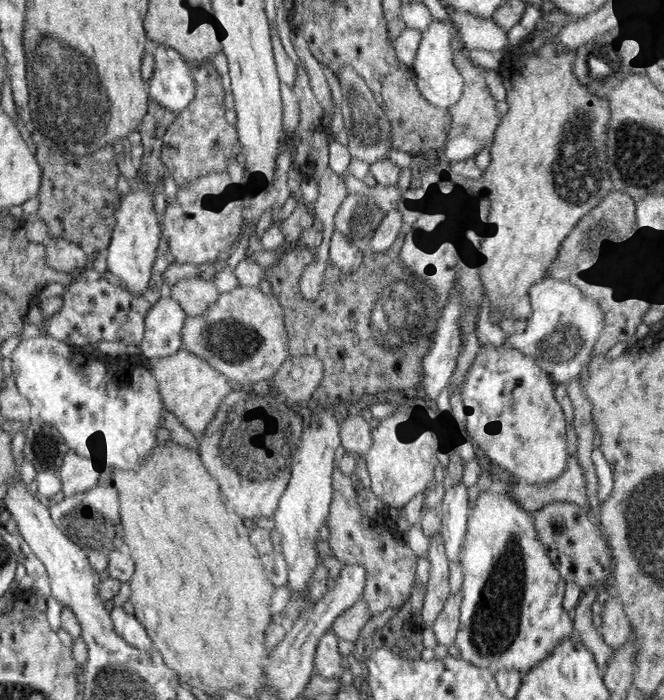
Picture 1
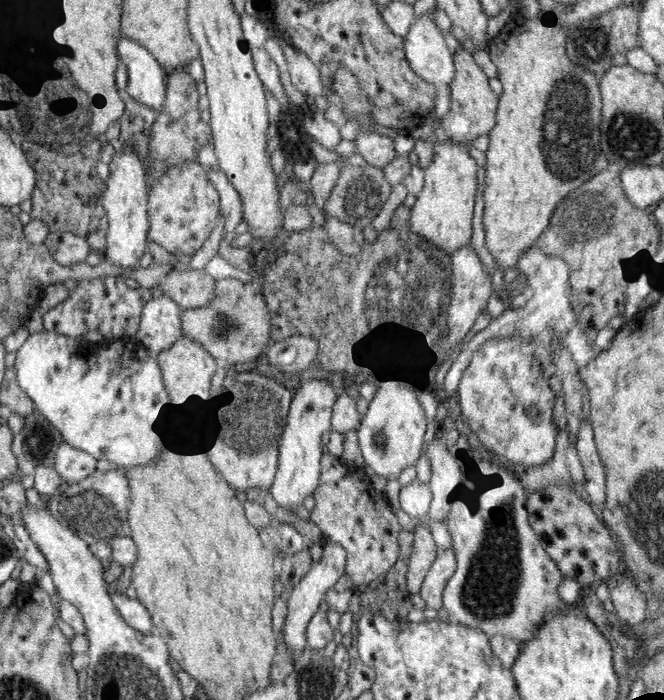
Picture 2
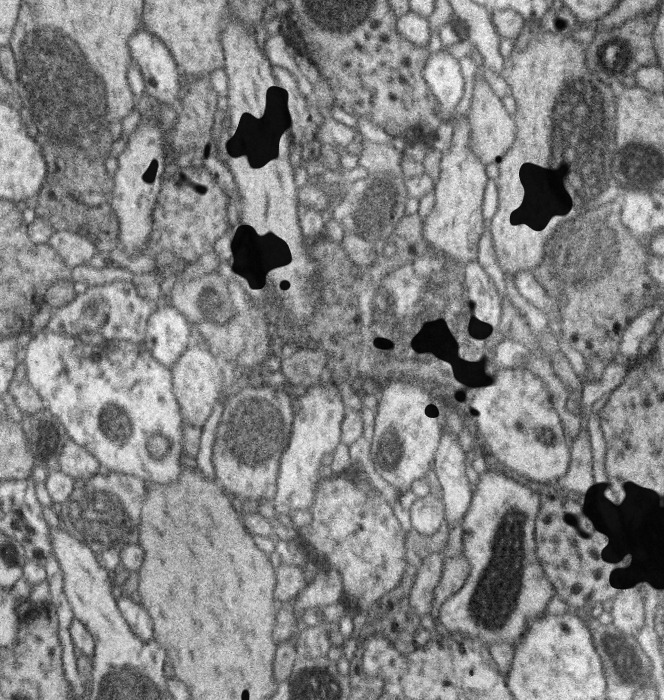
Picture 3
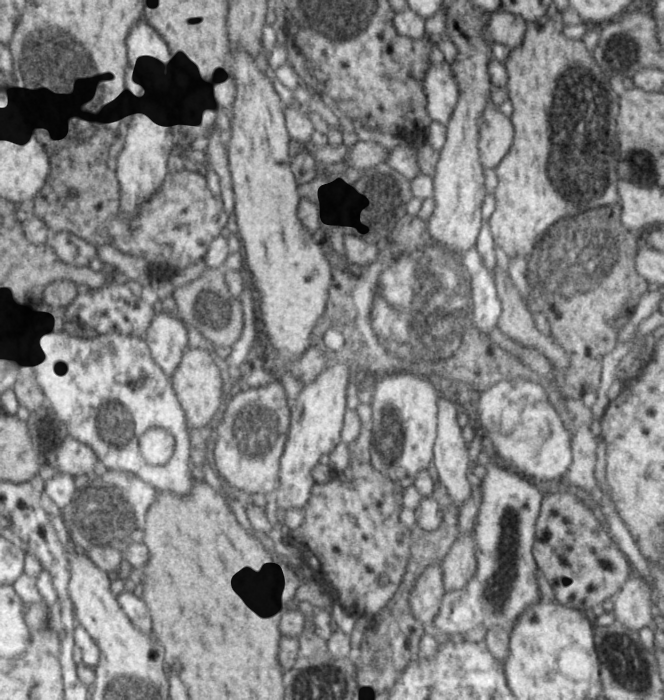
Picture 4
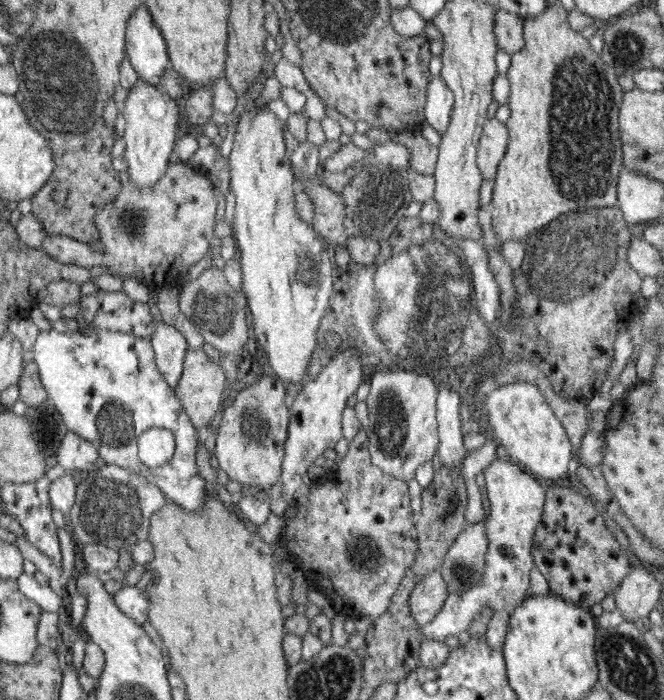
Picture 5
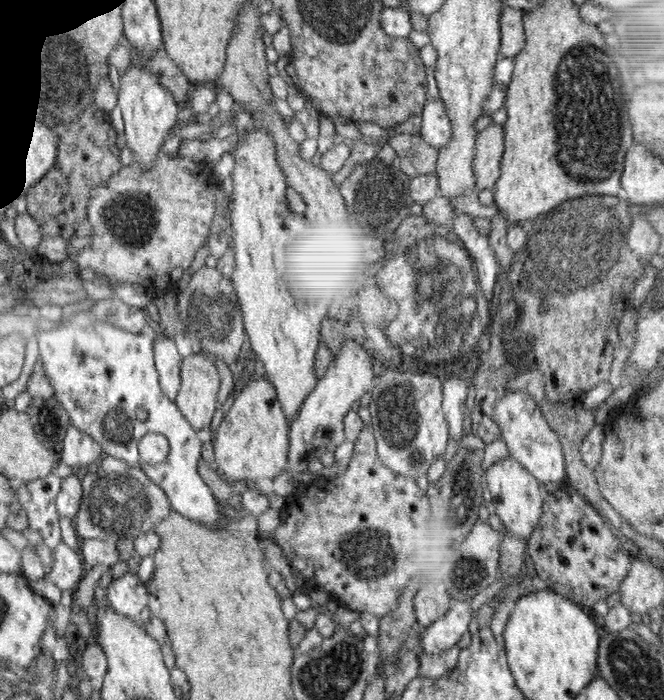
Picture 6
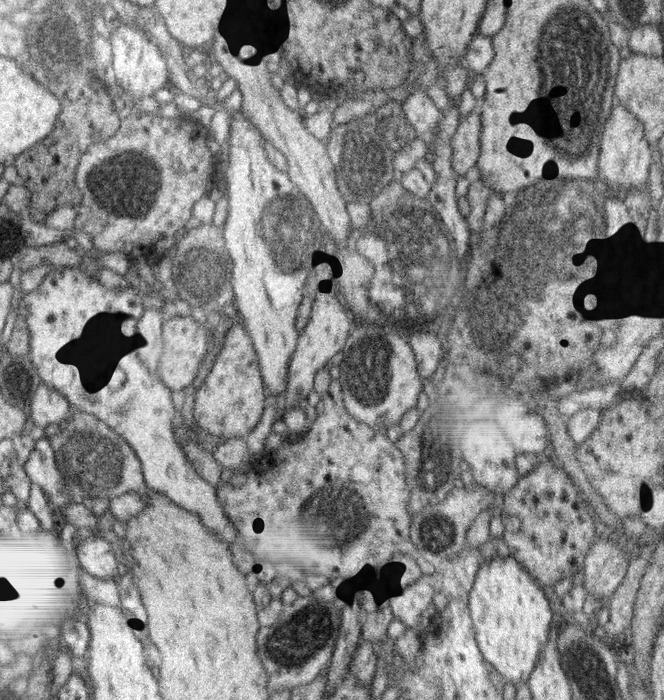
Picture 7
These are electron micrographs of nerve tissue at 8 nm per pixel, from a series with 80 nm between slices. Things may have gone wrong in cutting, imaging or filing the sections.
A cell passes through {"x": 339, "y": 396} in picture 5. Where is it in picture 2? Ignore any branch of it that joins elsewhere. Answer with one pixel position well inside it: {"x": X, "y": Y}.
{"x": 300, "y": 454}

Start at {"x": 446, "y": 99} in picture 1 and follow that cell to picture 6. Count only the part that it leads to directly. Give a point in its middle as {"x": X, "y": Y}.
{"x": 437, "y": 129}

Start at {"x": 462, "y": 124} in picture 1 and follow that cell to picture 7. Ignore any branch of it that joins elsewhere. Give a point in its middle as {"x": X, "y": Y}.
{"x": 466, "y": 143}

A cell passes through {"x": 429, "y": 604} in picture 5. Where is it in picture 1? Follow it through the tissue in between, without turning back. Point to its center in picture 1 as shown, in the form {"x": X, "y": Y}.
{"x": 438, "y": 589}

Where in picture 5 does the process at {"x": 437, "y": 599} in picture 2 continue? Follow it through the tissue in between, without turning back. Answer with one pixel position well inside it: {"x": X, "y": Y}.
{"x": 463, "y": 566}

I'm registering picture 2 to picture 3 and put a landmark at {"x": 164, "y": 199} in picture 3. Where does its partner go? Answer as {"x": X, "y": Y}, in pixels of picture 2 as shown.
{"x": 152, "y": 197}

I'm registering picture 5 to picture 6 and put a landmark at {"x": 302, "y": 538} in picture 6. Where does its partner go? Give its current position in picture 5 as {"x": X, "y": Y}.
{"x": 300, "y": 540}

